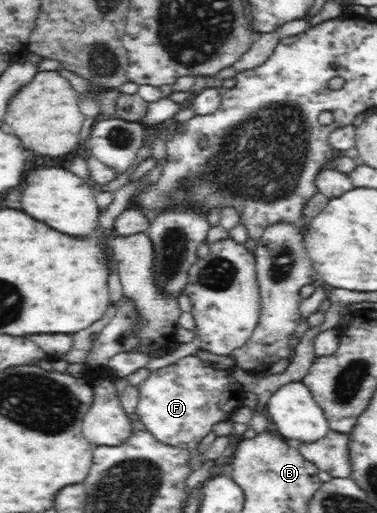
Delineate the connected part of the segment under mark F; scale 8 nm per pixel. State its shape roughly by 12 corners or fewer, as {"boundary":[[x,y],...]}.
{"boundary":[[153,369],[135,412],[160,444],[195,446],[241,407],[231,369]]}

